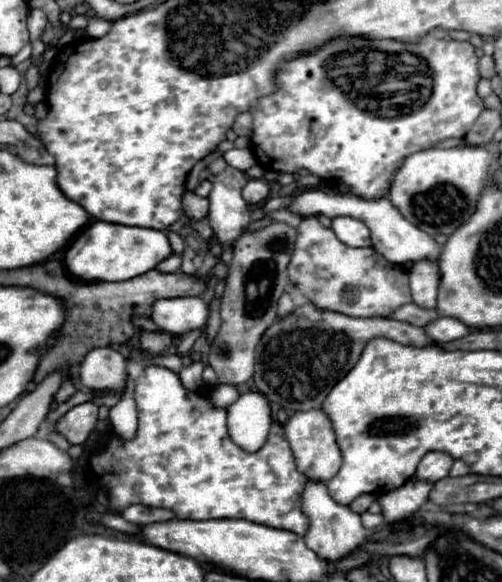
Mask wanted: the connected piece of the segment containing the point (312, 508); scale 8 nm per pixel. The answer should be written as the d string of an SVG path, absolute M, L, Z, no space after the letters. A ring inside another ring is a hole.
M307 482L303 492L303 512L311 520L309 532L305 534L305 544L327 562L337 562L337 558L345 558L349 550L357 550L361 542L365 542L367 530L361 524L361 518L357 512L353 512L349 506L341 506L331 500L327 494L327 486L323 482Z

